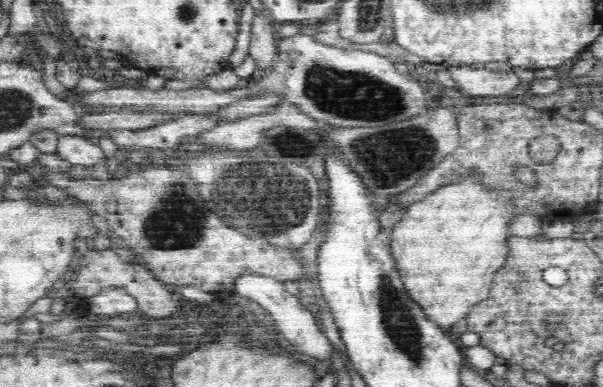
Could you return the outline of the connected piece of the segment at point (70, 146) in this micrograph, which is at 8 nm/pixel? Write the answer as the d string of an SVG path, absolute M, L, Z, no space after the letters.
M62 135L56 141L56 154L74 166L91 167L108 160L99 144L85 136Z

